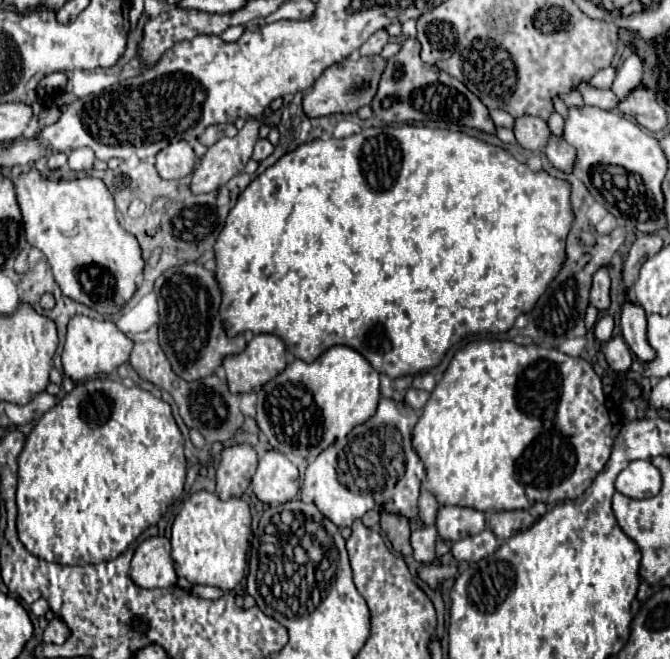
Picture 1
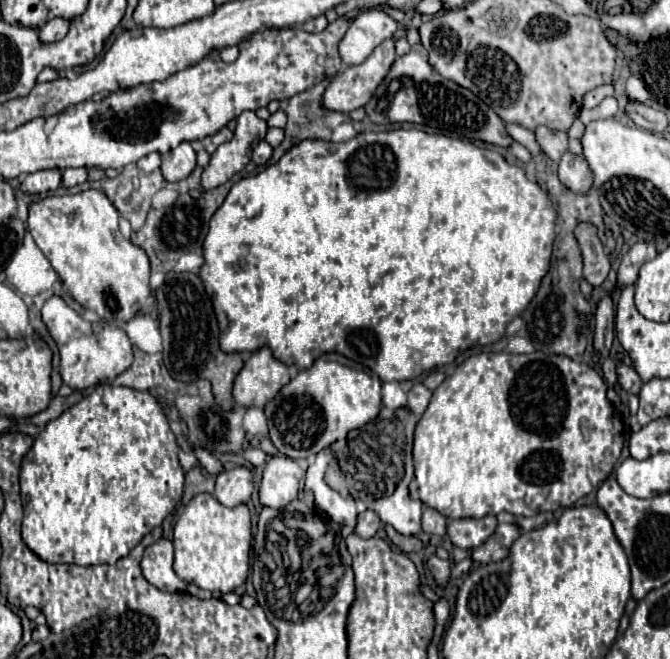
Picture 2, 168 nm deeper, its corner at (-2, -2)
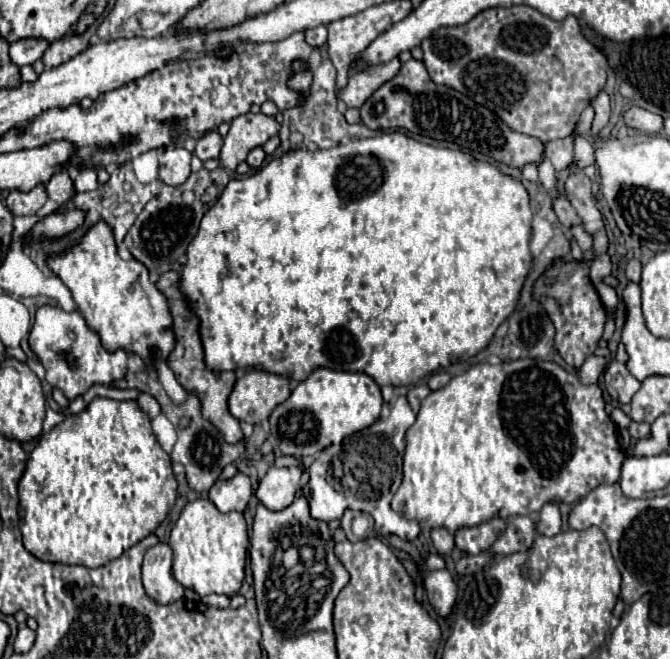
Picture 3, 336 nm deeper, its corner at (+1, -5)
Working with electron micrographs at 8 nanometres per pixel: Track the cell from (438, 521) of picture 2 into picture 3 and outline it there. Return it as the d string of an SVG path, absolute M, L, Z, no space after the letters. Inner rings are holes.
M433 528L431 530L431 540L433 540L433 546L437 548L437 552L441 556L445 554L451 554L453 550L453 534L447 530L447 528Z

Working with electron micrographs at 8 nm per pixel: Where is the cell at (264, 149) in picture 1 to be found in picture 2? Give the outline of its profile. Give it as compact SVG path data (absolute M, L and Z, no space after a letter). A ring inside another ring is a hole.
M260 141L260 143L254 147L254 151L252 151L252 161L254 161L256 165L264 165L264 163L270 159L270 155L272 155L272 147L270 147L266 141Z

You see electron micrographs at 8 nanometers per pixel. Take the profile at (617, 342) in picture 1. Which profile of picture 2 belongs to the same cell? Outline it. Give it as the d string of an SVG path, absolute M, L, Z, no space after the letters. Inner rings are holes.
M620 363L620 365L616 367L616 375L618 375L618 383L620 383L620 387L622 387L624 391L638 395L640 387L642 387L642 381L640 381L638 373L634 371L634 367L628 367L628 365Z

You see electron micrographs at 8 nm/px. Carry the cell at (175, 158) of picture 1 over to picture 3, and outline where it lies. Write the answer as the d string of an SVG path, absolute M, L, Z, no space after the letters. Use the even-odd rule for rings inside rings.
M181 146L165 148L159 152L159 178L169 186L183 184L191 174L193 154Z

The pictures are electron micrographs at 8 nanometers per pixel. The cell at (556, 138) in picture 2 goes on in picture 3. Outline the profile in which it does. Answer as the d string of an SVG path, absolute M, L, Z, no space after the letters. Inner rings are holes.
M573 138L547 142L545 144L545 156L551 160L551 164L557 170L569 168L569 164L573 162Z

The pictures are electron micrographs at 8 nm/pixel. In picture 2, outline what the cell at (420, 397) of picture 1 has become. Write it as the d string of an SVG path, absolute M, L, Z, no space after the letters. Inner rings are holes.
M416 383L410 391L408 391L408 409L416 415L422 417L422 413L426 411L428 403L430 403L432 391L428 391L422 383Z

